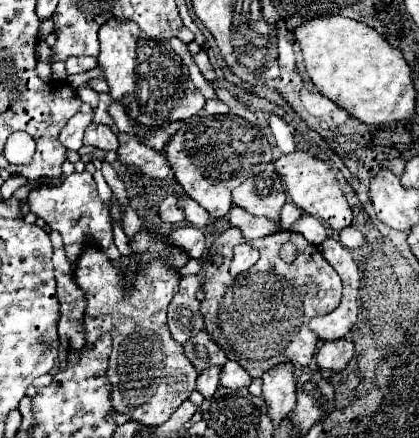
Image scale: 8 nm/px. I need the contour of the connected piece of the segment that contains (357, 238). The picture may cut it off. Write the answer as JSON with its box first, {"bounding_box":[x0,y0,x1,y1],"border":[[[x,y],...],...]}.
{"bounding_box":[339,227,365,249],"border":[[[345,227],[339,233],[339,239],[341,239],[341,243],[347,249],[357,249],[357,247],[363,247],[365,245],[365,235],[359,229],[355,229],[355,227]]]}

